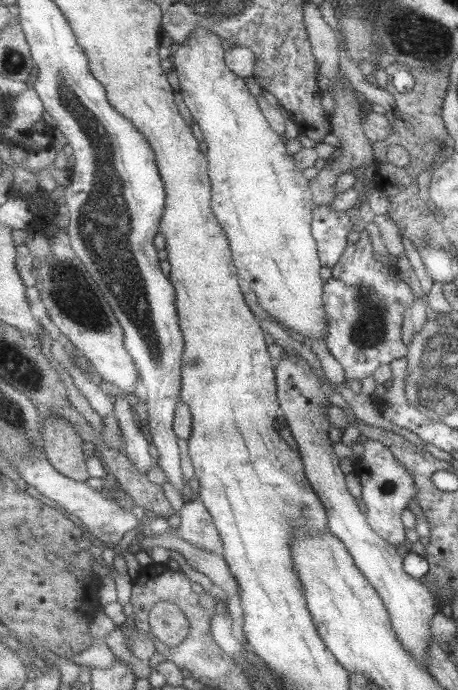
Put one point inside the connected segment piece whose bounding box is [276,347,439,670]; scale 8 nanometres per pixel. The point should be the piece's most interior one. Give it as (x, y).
(303, 401)

